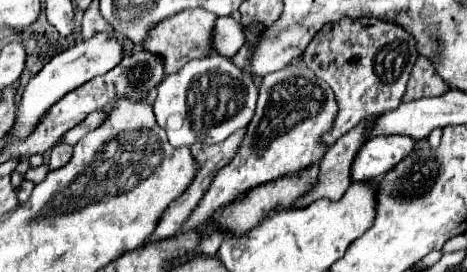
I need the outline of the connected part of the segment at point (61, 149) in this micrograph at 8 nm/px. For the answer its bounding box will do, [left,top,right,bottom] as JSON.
[48,142,72,170]

